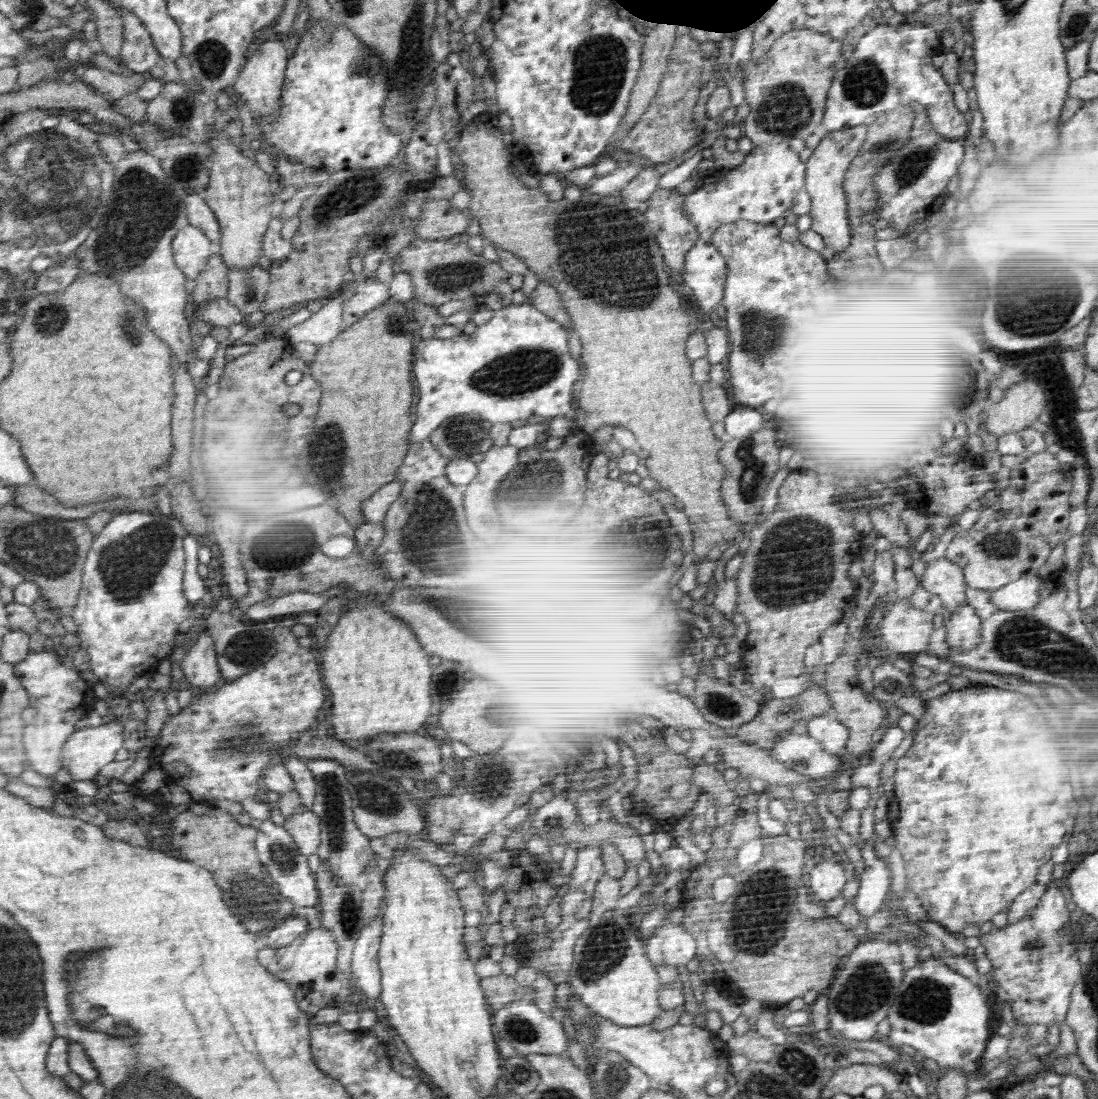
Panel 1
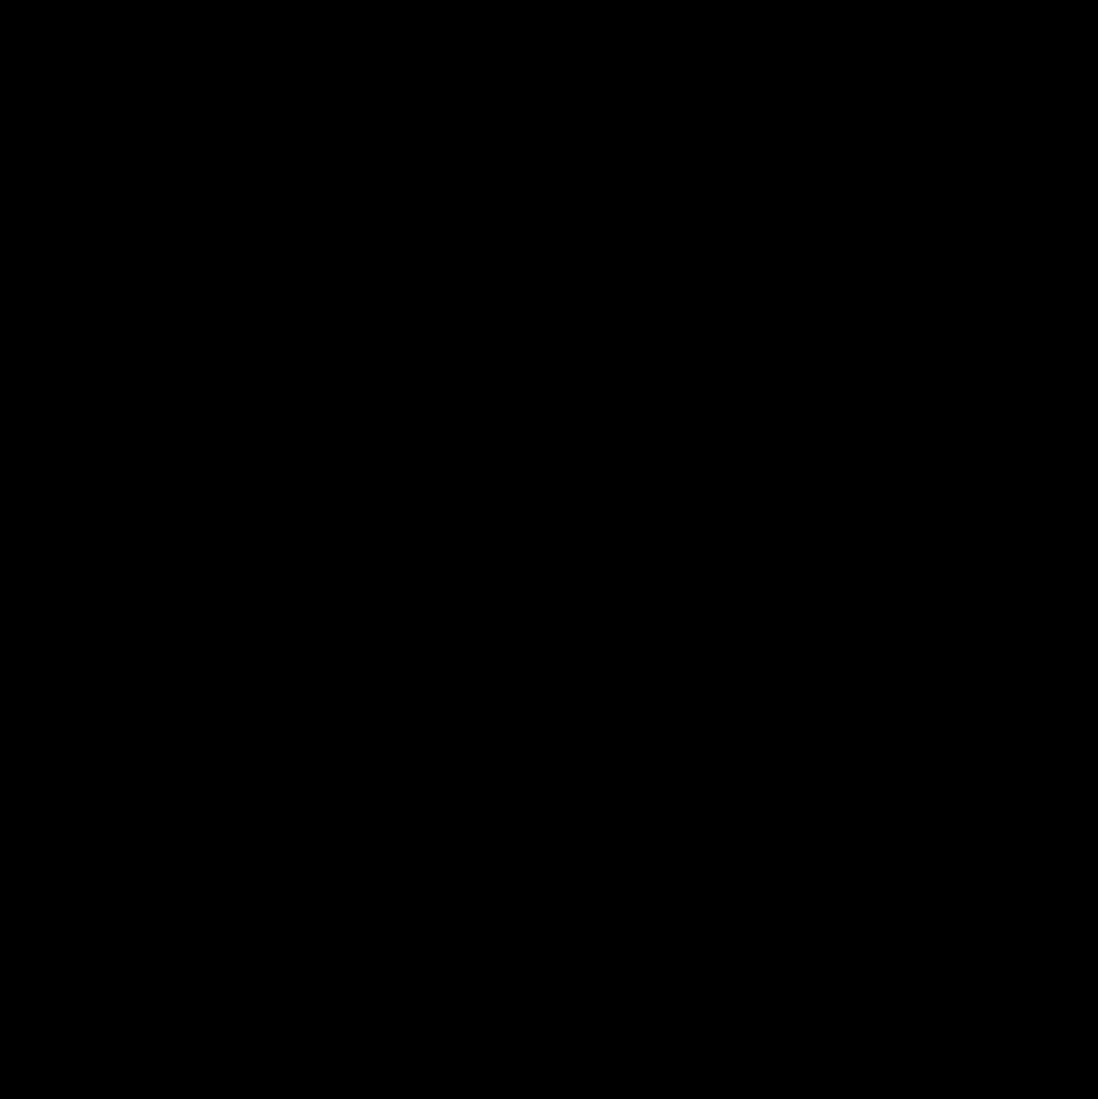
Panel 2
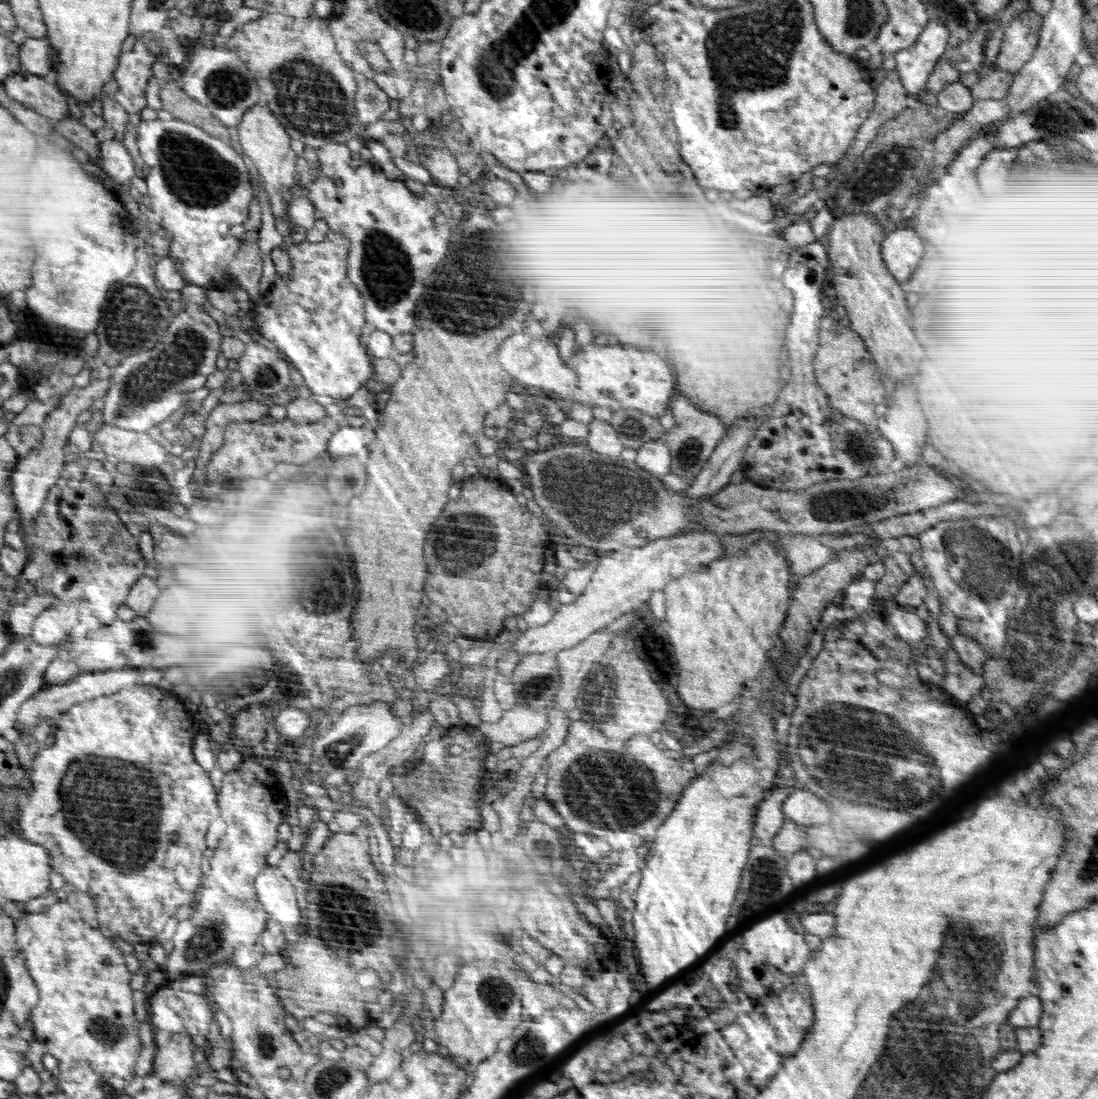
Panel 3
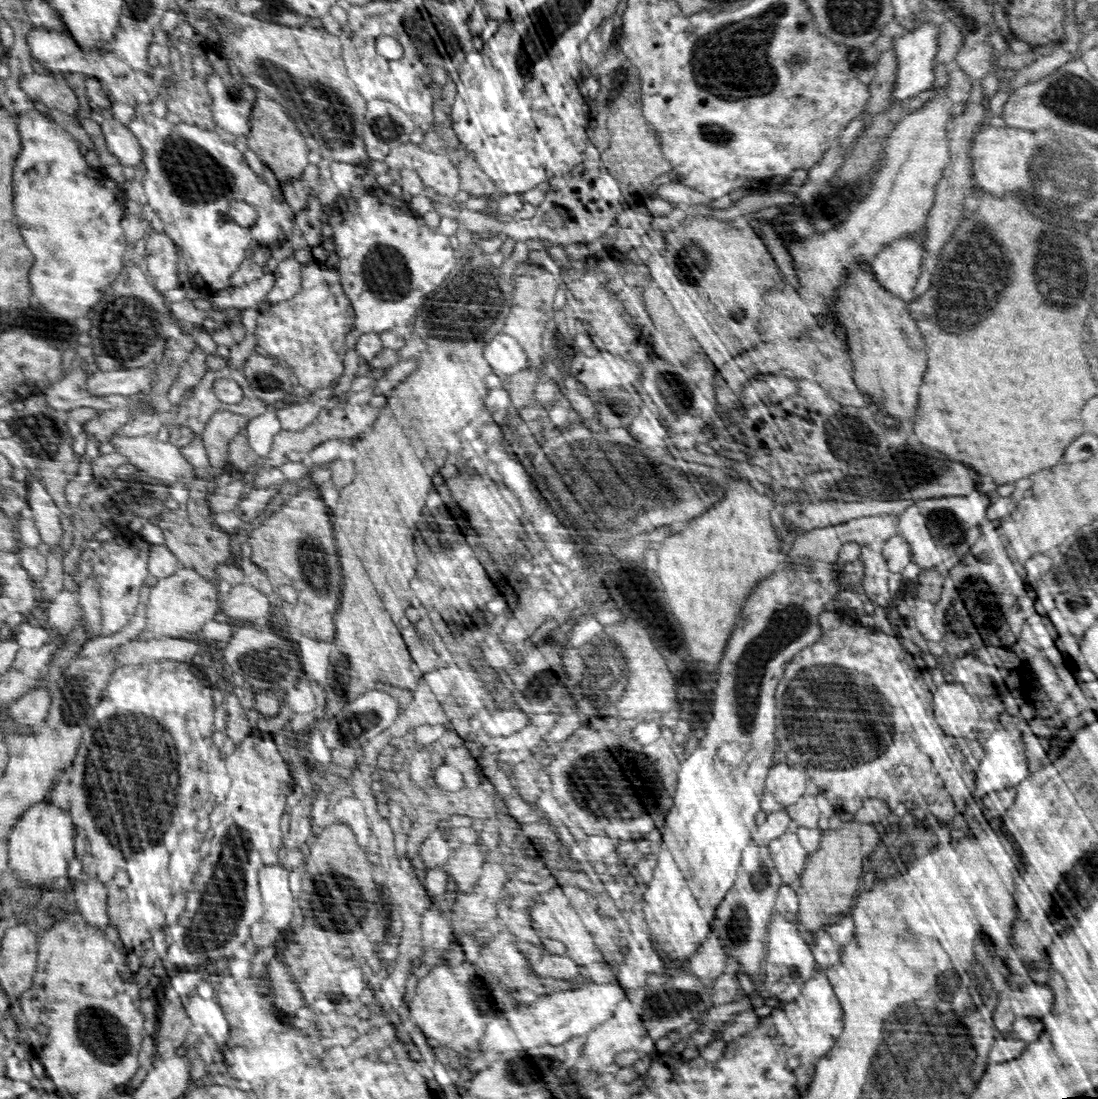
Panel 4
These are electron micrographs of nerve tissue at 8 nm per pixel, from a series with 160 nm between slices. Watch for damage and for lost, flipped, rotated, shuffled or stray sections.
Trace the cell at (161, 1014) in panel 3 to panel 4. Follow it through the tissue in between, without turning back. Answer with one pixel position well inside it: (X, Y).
(209, 1013)

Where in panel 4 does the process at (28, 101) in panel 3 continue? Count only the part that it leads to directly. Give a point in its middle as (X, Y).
(51, 92)

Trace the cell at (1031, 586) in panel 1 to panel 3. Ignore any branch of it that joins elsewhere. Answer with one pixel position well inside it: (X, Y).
(55, 625)

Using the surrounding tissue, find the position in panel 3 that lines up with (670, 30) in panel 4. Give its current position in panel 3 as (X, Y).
(697, 11)

